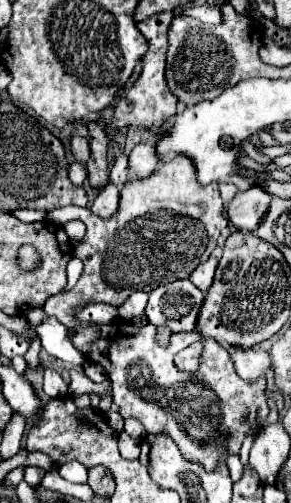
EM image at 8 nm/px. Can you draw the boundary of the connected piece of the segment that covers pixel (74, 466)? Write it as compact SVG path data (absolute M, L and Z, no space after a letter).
M76 459L60 465L58 473L60 473L62 479L66 479L70 483L86 483L86 479L88 479L88 469Z

